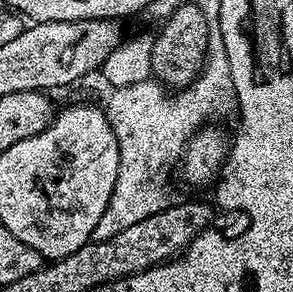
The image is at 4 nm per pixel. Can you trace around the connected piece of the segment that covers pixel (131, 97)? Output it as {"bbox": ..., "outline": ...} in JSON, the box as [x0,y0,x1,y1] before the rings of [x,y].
{"bbox":[92,18,239,243],"outline":[[[212,18],[208,22],[208,52],[204,61],[204,68],[198,76],[184,89],[170,93],[165,85],[154,78],[136,82],[131,86],[118,87],[110,92],[108,102],[104,109],[108,120],[115,132],[115,138],[119,144],[119,168],[118,178],[115,179],[114,190],[111,192],[110,202],[98,220],[98,226],[92,231],[93,243],[108,241],[120,234],[129,226],[134,226],[143,218],[152,214],[160,213],[168,208],[175,199],[170,185],[164,183],[165,174],[170,168],[183,159],[184,151],[196,131],[205,127],[211,120],[210,117],[232,117],[239,111],[237,91],[234,90],[233,74],[230,71],[230,60],[226,55],[226,46],[222,38],[222,26],[219,19]]]}

